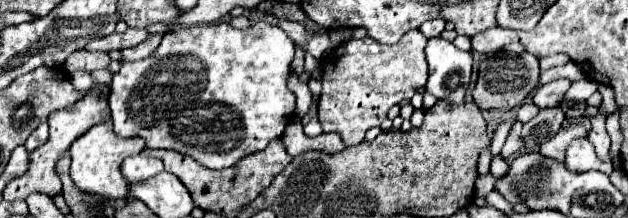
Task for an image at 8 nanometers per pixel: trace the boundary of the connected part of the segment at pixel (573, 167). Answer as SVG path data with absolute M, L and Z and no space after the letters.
M576 139L566 151L566 167L574 173L586 171L602 171L606 175L612 173L612 163L602 163L594 153L594 145L588 139Z

